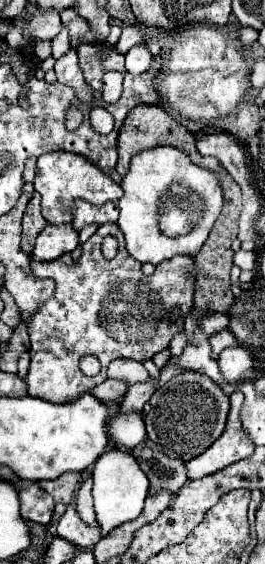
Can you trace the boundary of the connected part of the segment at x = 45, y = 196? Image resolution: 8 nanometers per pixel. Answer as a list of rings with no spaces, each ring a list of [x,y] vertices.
[[[48,152],[42,154],[36,160],[36,178],[32,182],[34,190],[42,196],[42,216],[46,218],[48,224],[60,226],[60,224],[70,224],[72,222],[72,202],[76,198],[86,200],[94,206],[100,206],[104,202],[114,202],[116,198],[122,196],[122,188],[108,176],[104,174],[98,166],[88,162],[82,156],[70,154],[70,152]]]

